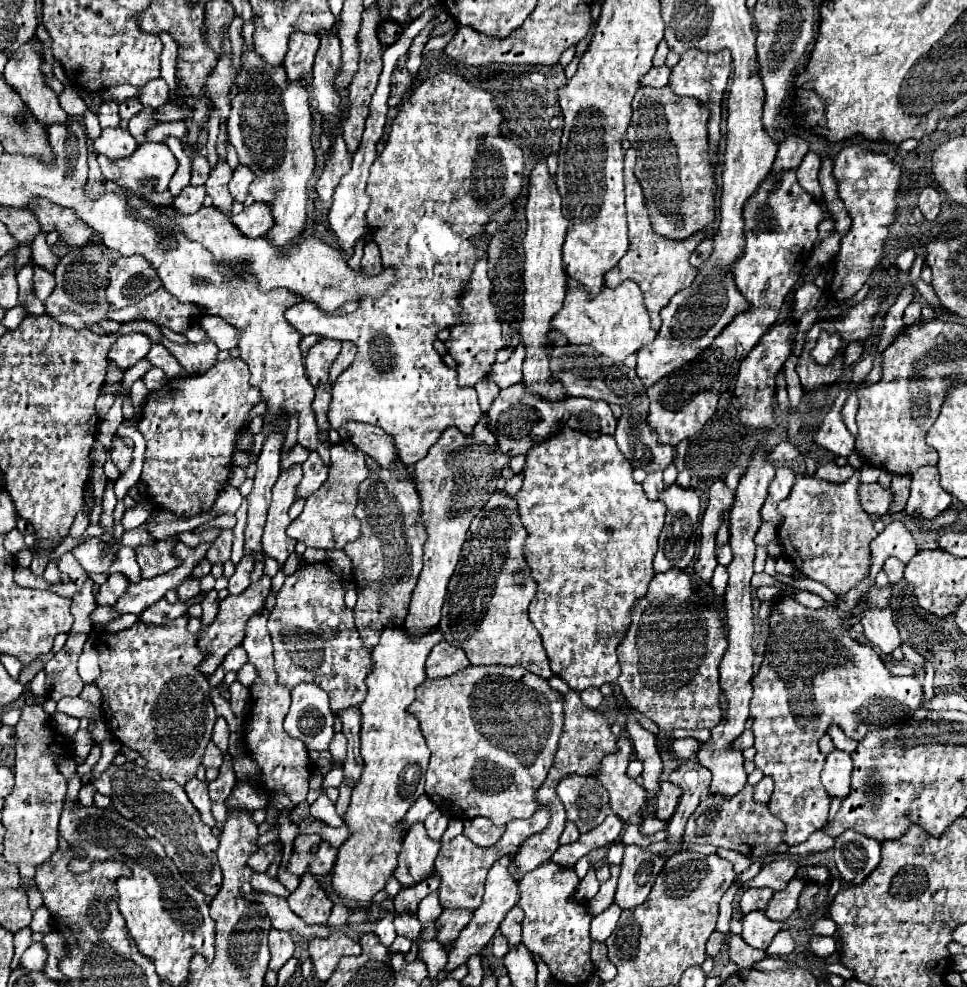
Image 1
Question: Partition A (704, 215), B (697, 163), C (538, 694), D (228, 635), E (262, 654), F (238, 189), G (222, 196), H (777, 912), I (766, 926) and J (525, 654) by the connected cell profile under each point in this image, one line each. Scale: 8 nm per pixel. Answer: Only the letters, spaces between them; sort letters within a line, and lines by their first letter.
A B
C
D
E
F
G
H
I
J

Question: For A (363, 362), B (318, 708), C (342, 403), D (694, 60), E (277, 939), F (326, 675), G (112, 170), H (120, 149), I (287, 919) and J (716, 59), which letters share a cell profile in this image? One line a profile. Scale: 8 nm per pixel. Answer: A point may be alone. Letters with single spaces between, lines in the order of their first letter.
A C
B
D J
E
F
G
H
I

